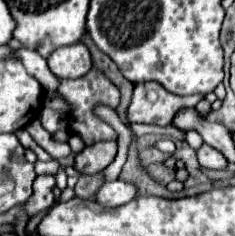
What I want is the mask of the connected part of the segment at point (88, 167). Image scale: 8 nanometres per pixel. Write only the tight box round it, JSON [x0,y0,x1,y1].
[74,141,118,175]

